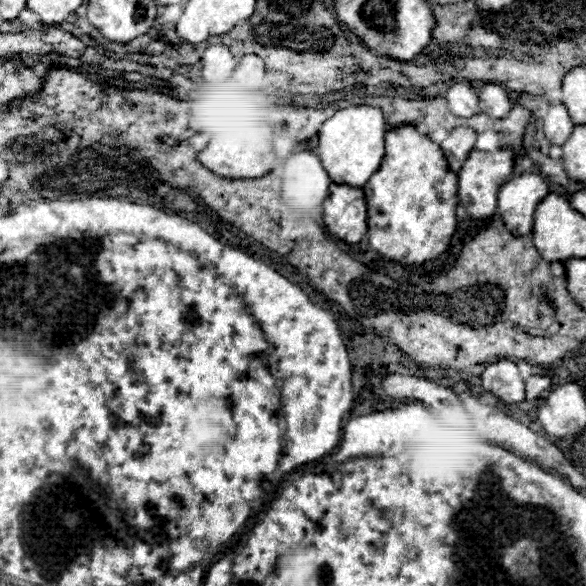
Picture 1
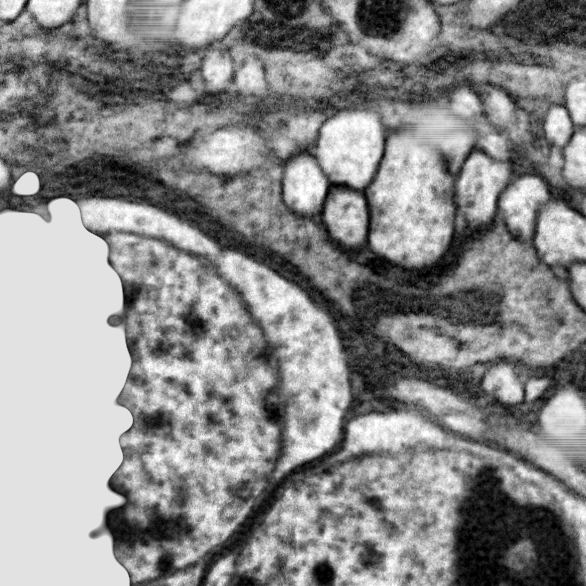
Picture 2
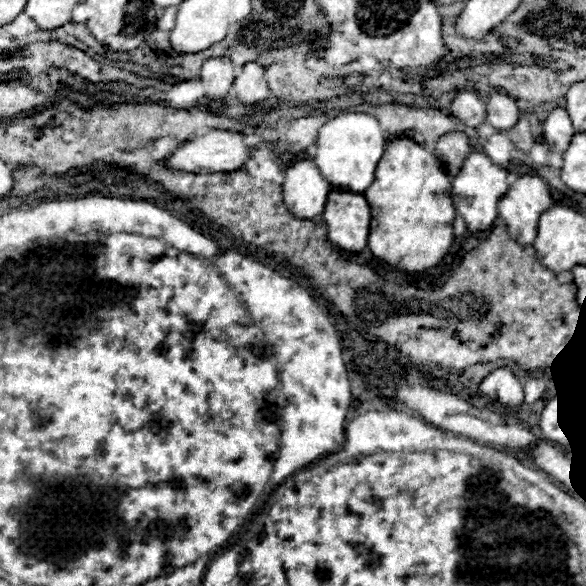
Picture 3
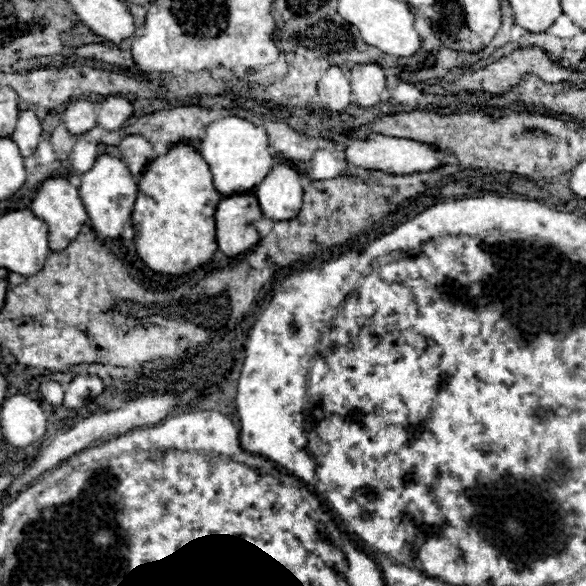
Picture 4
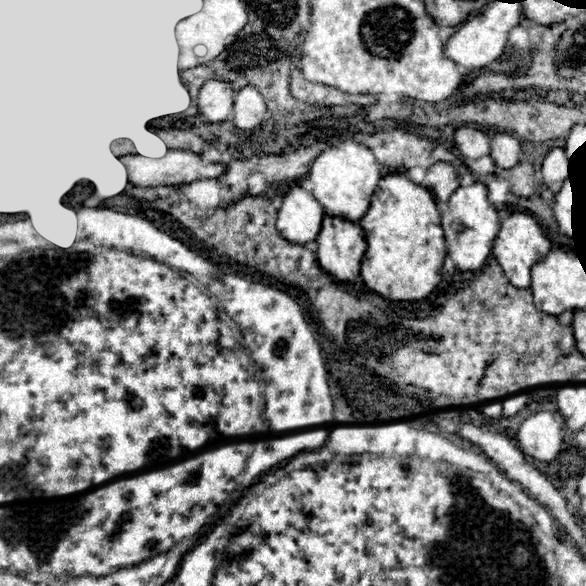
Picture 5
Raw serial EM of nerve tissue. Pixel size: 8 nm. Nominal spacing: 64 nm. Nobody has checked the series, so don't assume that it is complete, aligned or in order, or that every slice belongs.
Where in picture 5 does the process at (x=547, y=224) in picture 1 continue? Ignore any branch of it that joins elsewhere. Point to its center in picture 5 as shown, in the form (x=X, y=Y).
(x=563, y=282)

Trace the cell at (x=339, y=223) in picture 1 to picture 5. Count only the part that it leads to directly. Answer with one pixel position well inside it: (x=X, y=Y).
(x=340, y=248)

